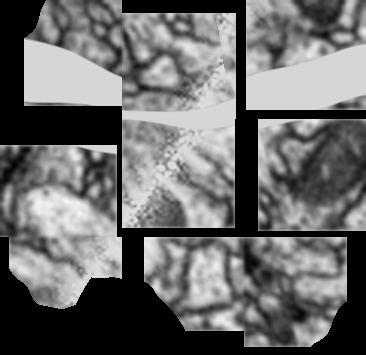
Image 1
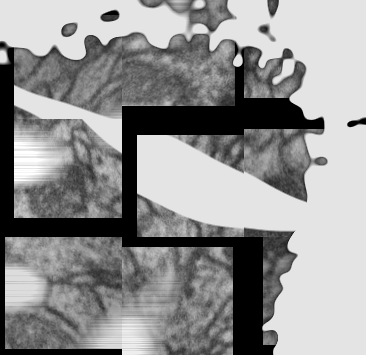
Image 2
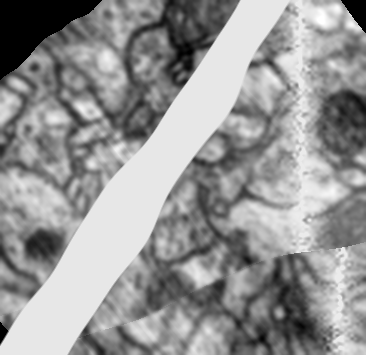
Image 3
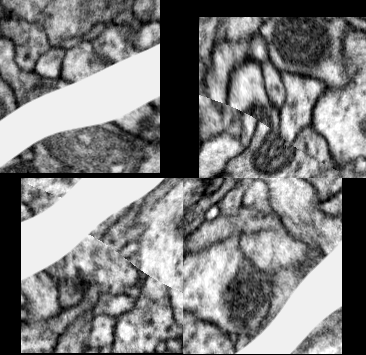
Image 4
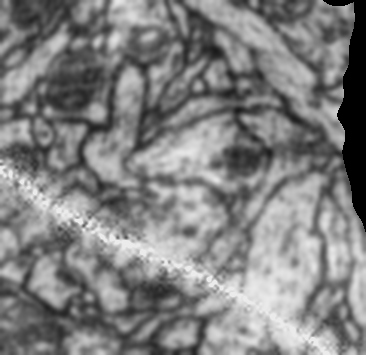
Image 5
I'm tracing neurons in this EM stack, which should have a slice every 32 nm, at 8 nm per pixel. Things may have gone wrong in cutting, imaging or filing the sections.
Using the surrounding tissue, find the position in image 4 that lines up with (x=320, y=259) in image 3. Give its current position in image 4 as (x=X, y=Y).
(x=364, y=83)

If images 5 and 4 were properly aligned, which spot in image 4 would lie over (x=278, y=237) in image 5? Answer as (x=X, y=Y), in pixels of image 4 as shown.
(x=177, y=217)

